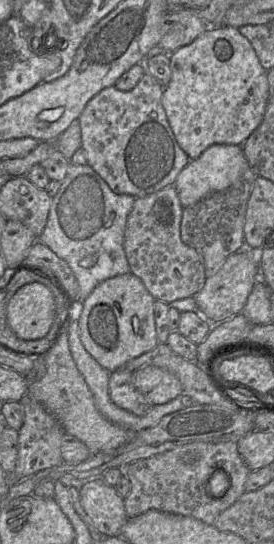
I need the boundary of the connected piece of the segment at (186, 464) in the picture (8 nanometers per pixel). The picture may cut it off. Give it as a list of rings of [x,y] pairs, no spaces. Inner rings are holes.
[[[192,442],[172,450],[132,462],[124,469],[124,475],[131,483],[131,491],[124,499],[128,518],[136,517],[149,510],[190,516],[205,524],[214,525],[217,517],[234,504],[245,491],[245,483],[250,469],[238,452],[237,442],[206,443]],[[218,469],[224,470],[230,477],[231,485],[224,496],[214,498],[207,493],[207,484],[211,475]]]

